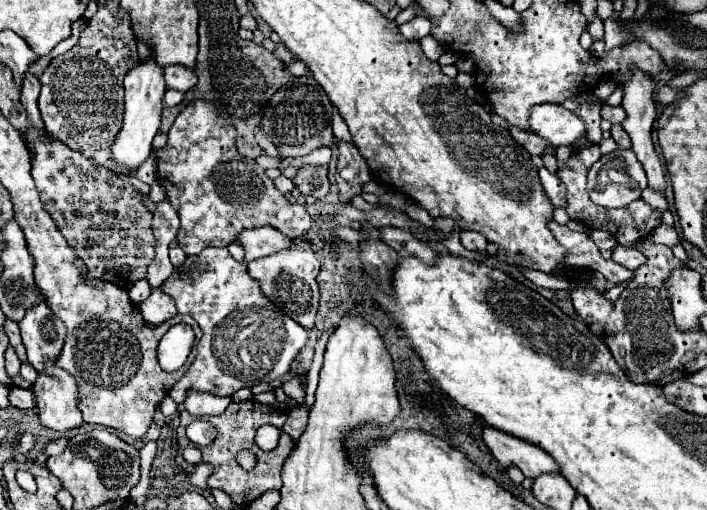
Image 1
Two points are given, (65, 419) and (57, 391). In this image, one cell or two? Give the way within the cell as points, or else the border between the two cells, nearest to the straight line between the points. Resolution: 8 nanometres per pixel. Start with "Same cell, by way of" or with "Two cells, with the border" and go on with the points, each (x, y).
Same cell, by way of (60, 406)

